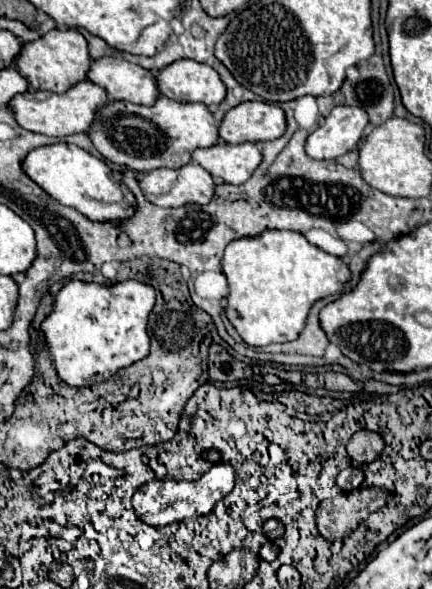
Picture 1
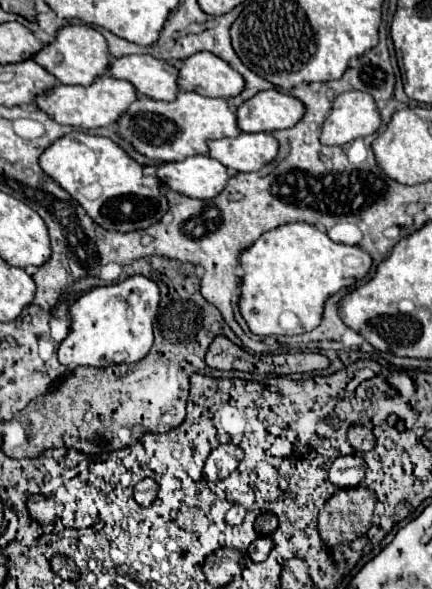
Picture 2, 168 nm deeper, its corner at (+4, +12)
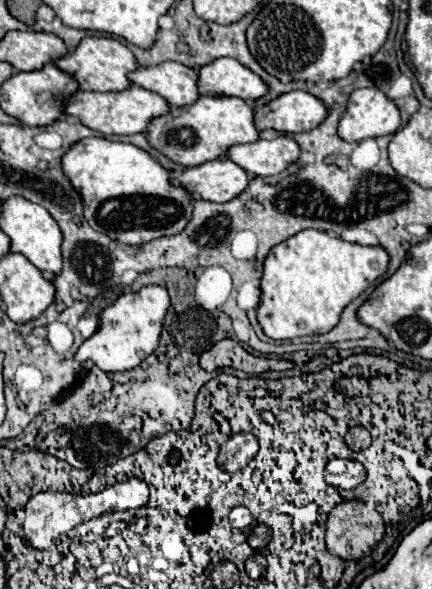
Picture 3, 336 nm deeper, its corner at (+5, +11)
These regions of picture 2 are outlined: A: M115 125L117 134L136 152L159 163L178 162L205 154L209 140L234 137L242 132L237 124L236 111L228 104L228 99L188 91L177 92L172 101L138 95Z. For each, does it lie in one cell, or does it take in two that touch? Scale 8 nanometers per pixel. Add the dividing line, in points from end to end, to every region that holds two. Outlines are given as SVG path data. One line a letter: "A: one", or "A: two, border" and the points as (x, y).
A: one

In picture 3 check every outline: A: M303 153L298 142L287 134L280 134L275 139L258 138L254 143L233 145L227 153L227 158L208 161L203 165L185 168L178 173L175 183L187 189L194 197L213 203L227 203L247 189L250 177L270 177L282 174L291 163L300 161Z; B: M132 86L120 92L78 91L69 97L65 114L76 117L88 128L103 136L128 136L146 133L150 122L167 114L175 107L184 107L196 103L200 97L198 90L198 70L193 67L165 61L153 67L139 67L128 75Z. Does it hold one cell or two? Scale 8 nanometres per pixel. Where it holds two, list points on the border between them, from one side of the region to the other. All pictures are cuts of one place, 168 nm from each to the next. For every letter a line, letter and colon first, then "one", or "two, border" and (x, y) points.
A: two, border (227, 158), (233, 160), (250, 176)
B: two, border (133, 84), (138, 84), (159, 94), (172, 108)

